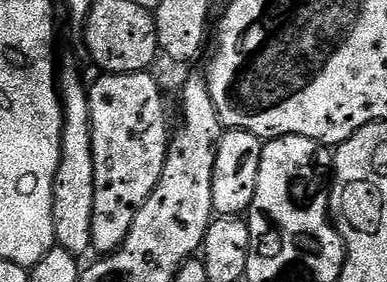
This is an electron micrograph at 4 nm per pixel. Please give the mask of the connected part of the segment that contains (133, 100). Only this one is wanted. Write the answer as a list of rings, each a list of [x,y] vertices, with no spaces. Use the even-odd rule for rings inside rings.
[[[149,71],[139,73],[102,74],[101,79],[89,87],[89,104],[91,105],[91,149],[95,153],[95,209],[91,213],[92,250],[97,253],[117,251],[127,241],[131,225],[139,209],[147,205],[147,197],[155,193],[159,177],[163,177],[163,165],[167,161],[171,123],[165,112],[165,95],[157,84],[157,79]]]

